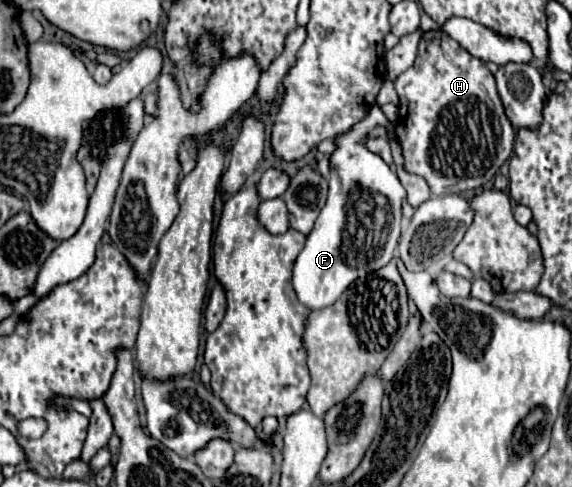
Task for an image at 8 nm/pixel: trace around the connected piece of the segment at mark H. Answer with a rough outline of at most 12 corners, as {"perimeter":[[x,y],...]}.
{"perimeter":[[443,30],[395,80],[405,170],[483,188],[515,128]]}

